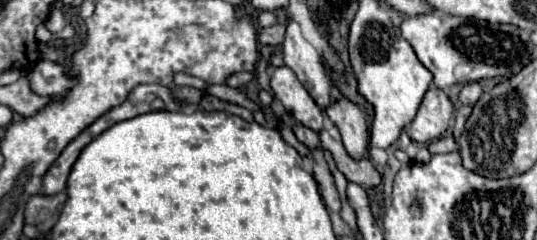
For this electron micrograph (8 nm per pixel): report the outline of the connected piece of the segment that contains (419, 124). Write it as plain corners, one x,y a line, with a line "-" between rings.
429,89
423,97
423,103
411,121
411,125
405,129
409,139
417,143
429,143
433,139
439,139
451,121
453,105
449,97
441,89

